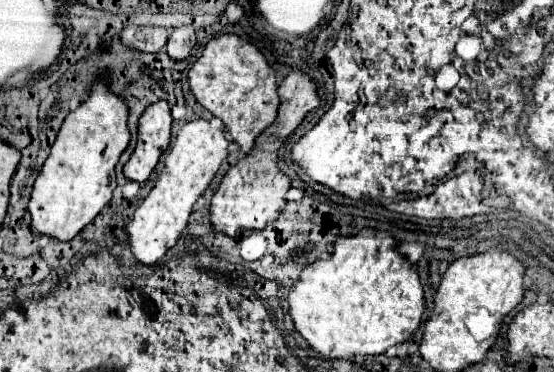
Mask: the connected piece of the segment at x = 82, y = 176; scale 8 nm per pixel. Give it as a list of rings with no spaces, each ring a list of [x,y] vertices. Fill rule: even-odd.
[[[93,90],[77,110],[67,114],[31,190],[27,208],[31,214],[33,234],[69,242],[111,200],[117,186],[115,164],[129,144],[125,122],[125,104],[121,98],[113,98],[109,90]]]

